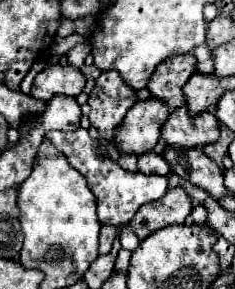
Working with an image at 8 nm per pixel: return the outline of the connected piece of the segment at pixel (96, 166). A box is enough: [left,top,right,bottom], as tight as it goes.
[45,127,167,225]

